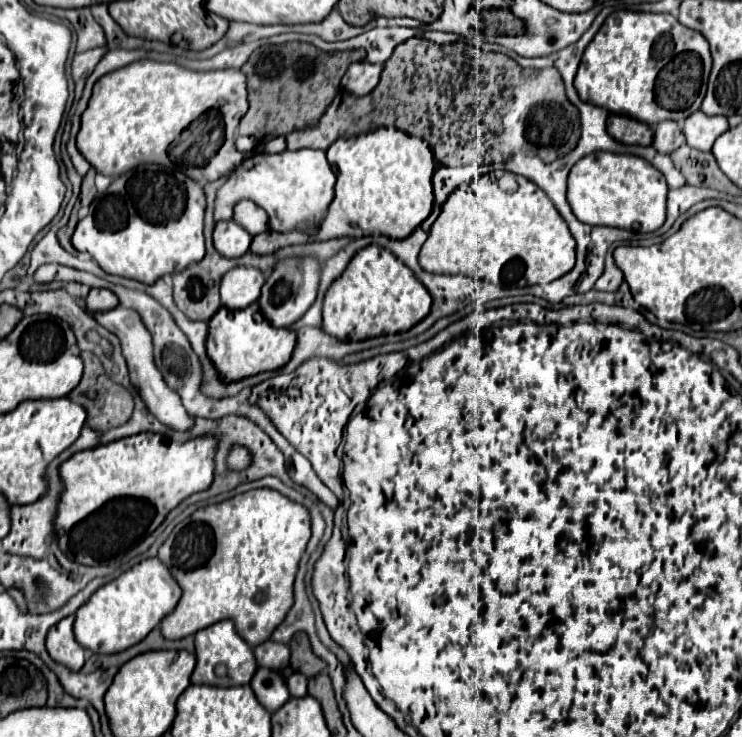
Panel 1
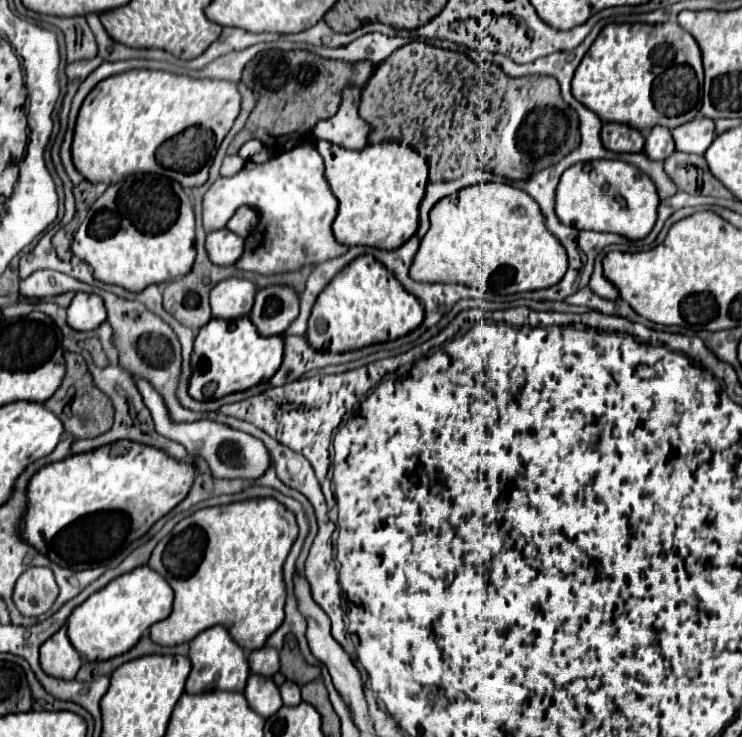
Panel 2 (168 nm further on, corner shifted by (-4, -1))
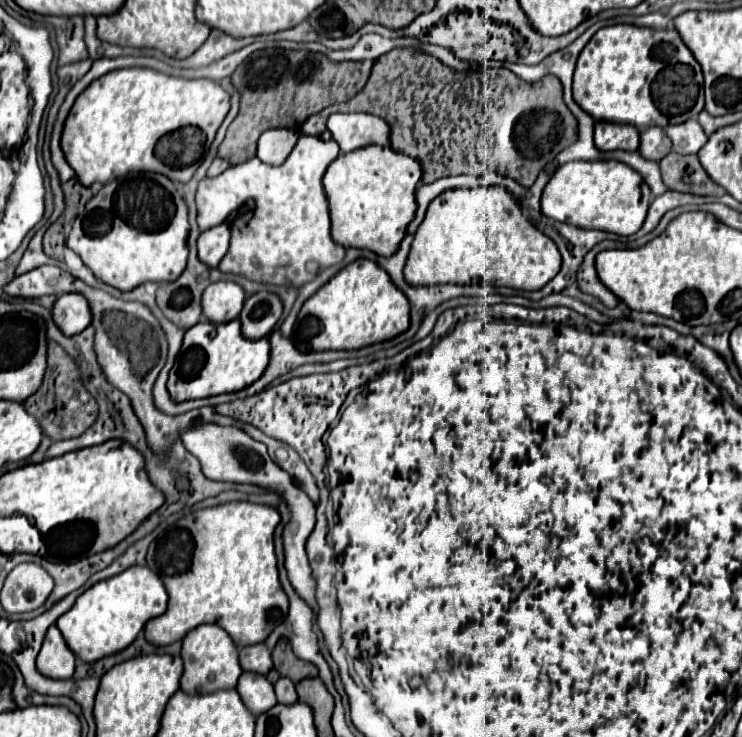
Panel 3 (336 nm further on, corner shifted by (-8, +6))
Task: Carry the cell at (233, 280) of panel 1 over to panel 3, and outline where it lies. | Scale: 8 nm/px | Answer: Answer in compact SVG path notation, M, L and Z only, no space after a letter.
M213 282L203 292L203 316L209 322L231 322L241 314L243 302L245 290L237 282Z

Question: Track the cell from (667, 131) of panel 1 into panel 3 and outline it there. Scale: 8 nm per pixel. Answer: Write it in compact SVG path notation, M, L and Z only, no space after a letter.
M651 126L649 130L641 132L641 146L639 152L647 160L661 160L671 152L671 138L661 126Z

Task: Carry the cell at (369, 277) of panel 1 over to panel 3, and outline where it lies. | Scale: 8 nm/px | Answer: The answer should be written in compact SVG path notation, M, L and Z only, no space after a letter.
M367 258L347 264L301 308L293 342L303 352L357 350L389 340L411 324L411 302L389 280L389 274Z

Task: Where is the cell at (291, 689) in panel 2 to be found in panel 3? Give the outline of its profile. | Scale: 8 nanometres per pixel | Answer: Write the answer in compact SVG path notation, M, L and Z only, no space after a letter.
M279 678L275 682L275 694L277 694L279 704L295 704L297 702L295 684L289 678Z

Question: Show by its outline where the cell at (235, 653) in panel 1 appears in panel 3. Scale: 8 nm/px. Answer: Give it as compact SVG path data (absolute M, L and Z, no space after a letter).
M201 624L195 630L191 630L183 640L181 650L185 672L181 678L181 690L189 694L205 694L215 690L227 690L235 688L237 680L241 676L241 664L239 664L239 650L231 636L217 624Z

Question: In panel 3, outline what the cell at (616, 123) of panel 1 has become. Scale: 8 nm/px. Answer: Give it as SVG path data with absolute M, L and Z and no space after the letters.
M595 122L595 146L599 150L637 150L639 130L615 122Z

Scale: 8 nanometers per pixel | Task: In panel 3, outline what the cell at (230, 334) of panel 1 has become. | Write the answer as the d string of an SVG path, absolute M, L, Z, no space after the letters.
M239 320L223 324L199 322L193 328L189 328L183 338L179 358L169 372L167 388L171 398L177 402L235 392L259 380L259 376L263 376L263 372L267 370L269 360L271 360L269 338L265 336L259 340L247 340L241 332Z

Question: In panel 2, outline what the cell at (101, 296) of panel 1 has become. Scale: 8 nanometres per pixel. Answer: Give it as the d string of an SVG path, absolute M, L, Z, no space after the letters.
M77 293L67 307L67 325L75 331L93 331L105 321L105 305L99 295Z

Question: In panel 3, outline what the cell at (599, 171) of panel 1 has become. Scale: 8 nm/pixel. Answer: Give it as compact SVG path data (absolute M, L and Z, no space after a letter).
M577 160L563 164L543 190L541 210L547 218L579 228L631 236L641 230L651 204L651 188L639 172L619 160Z

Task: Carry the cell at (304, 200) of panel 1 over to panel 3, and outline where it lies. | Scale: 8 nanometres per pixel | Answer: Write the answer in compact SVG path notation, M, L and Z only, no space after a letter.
M301 136L293 152L289 154L289 158L279 166L271 166L261 162L259 158L251 158L243 164L227 168L223 174L215 178L203 178L197 188L197 212L199 212L197 224L201 230L209 230L215 224L223 224L233 212L241 210L247 200L255 200L257 194L253 214L241 212L231 220L231 246L223 262L219 264L219 270L243 274L257 282L269 282L279 286L287 284L287 286L301 288L303 284L311 282L311 278L315 278L319 270L341 262L345 256L345 246L339 246L331 238L329 200L323 188L323 174L327 166L337 158L337 154L339 154L339 146L335 140L325 142L317 136Z

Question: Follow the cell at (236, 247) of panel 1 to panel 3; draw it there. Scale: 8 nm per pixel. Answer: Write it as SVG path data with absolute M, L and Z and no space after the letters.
M219 224L215 228L209 228L201 232L197 246L199 246L199 260L205 262L207 266L219 266L223 256L229 250L229 240L231 240L231 230L229 224Z

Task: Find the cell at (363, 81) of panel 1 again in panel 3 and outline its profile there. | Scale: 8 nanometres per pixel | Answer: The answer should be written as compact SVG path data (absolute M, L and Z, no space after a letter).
M331 114L327 118L327 130L333 134L341 152L369 144L389 144L387 122L373 114Z

